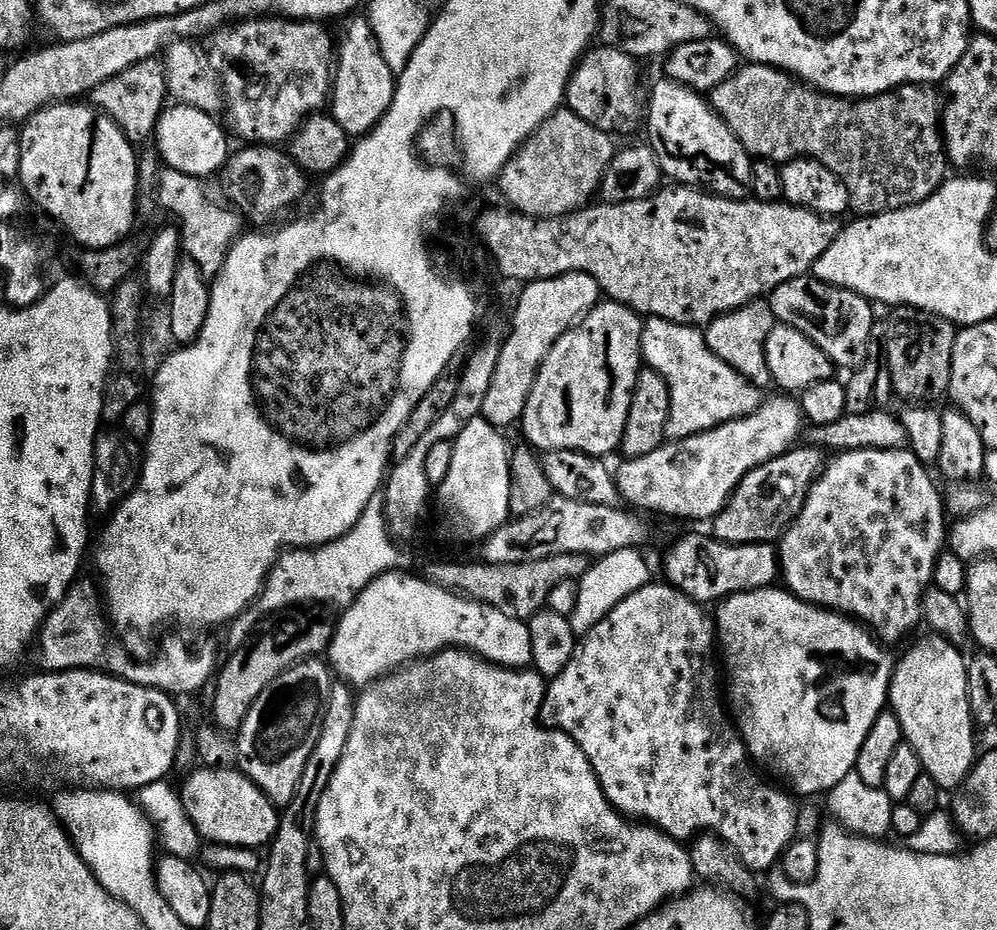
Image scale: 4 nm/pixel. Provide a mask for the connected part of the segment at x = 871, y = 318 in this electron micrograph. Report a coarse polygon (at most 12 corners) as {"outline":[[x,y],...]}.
{"outline":[[805,274],[770,294],[779,323],[837,369],[870,359],[873,301]]}

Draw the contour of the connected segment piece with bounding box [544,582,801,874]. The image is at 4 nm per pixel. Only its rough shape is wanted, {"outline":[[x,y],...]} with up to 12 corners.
{"outline":[[630,594],[544,708],[617,812],[763,874],[801,813],[720,697],[713,617]]}

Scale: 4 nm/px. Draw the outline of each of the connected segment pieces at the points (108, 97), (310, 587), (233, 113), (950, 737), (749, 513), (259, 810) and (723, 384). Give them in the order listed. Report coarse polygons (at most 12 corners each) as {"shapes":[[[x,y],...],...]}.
{"shapes":[[[147,60],[102,82],[92,107],[132,138],[155,133],[168,70]],[[383,499],[342,538],[285,551],[227,629],[244,648],[297,606],[354,603],[409,567]],[[253,18],[207,37],[231,131],[291,141],[329,103],[334,40]],[[928,634],[895,661],[891,711],[921,769],[955,790],[976,765],[968,660]],[[797,446],[746,474],[716,515],[723,544],[775,545],[826,456]],[[200,766],[182,787],[201,837],[271,845],[277,805],[243,771]],[[645,319],[668,440],[757,412],[761,389],[699,327]]]}

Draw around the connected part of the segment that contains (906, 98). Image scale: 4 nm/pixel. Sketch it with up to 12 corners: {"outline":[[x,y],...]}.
{"outline":[[768,64],[710,94],[752,157],[821,160],[860,216],[949,175],[942,96],[830,96]]}

